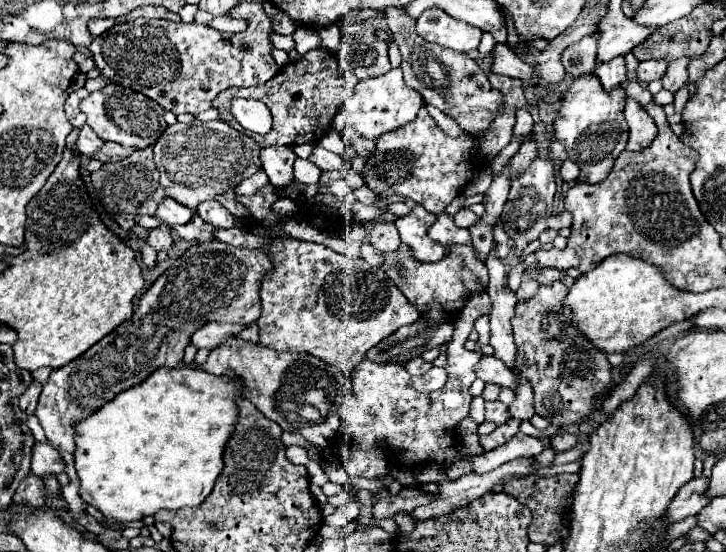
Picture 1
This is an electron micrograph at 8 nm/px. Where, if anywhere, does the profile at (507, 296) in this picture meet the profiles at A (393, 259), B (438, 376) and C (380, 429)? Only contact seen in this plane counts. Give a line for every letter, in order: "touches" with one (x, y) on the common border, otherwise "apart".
A: touches (487, 274)
B: apart
C: touches (491, 301)

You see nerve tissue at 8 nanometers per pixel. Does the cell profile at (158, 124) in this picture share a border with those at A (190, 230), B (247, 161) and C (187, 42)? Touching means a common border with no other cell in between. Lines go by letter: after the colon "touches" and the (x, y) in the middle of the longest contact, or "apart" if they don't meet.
A: apart
B: touches (160, 136)
C: touches (139, 92)

